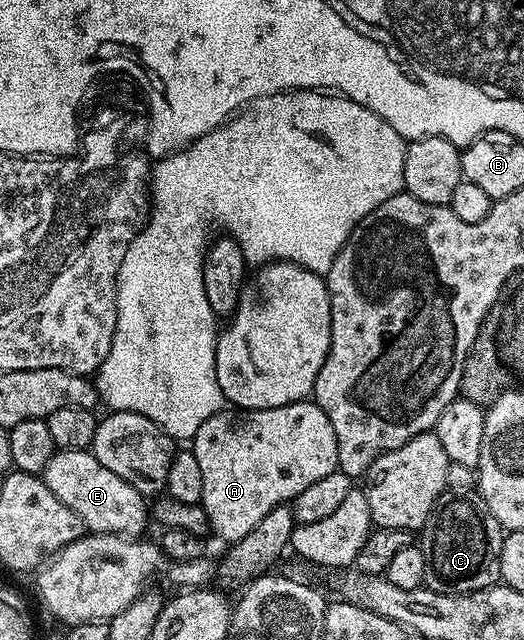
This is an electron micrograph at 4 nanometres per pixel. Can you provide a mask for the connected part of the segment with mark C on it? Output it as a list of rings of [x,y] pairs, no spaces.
[[[477,493],[447,494],[435,507],[422,537],[420,546],[426,555],[425,586],[431,591],[439,591],[445,595],[466,595],[469,591],[479,591],[485,587],[495,586],[499,582],[504,529],[498,524],[481,495]]]

